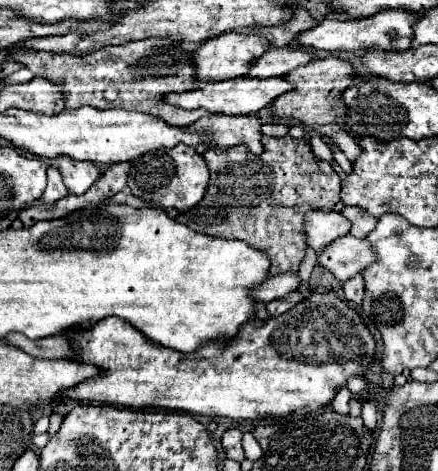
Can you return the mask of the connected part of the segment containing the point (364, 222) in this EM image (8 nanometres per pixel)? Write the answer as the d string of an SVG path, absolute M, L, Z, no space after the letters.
M345 206L343 208L343 216L351 220L353 228L351 228L351 236L355 238L367 238L369 232L375 228L377 218L373 218L371 214L367 214L363 208L355 208L355 206Z

